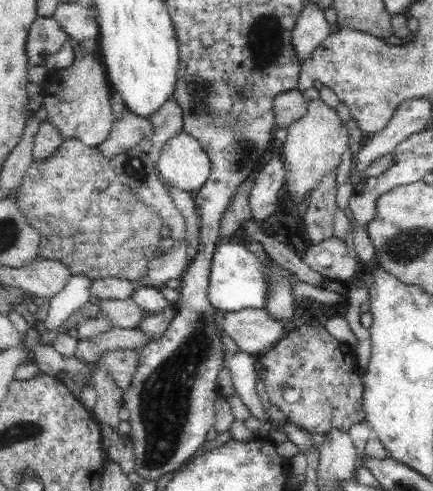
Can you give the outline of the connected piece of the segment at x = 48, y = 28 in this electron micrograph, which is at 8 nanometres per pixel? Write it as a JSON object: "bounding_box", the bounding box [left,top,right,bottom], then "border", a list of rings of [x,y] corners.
{"bounding_box":[25,16,67,67],"border":[[[37,16],[30,26],[25,45],[28,67],[45,66],[48,57],[58,53],[66,40],[67,33],[53,17]]]}

